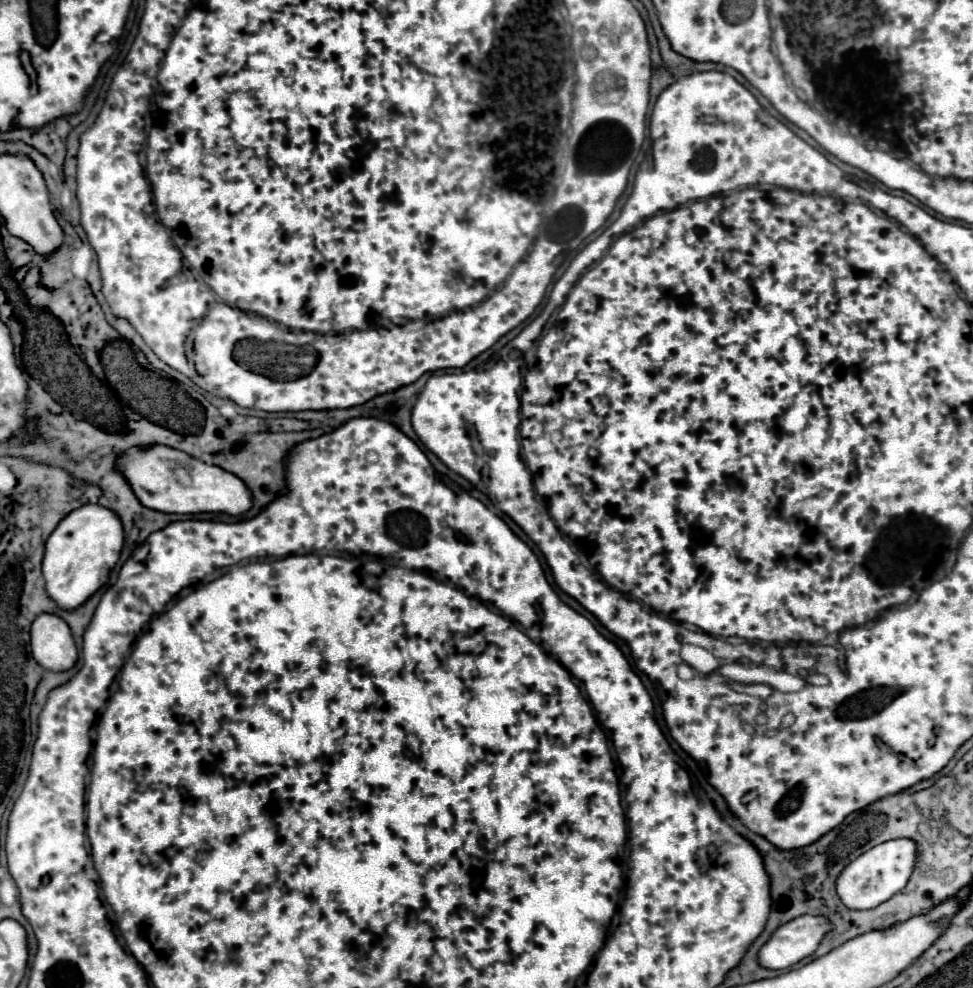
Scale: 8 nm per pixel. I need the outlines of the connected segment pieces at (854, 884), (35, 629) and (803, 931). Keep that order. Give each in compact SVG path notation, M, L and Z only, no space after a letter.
M896 838L878 844L876 848L858 856L844 868L844 872L838 878L840 900L852 910L868 910L880 906L908 884L908 878L916 866L916 856L918 856L918 846L914 844L914 840Z
M42 614L32 624L32 656L44 670L64 672L78 660L78 650L68 624L54 616Z
M798 916L770 936L758 952L758 964L768 970L786 970L810 956L830 928L822 916Z

